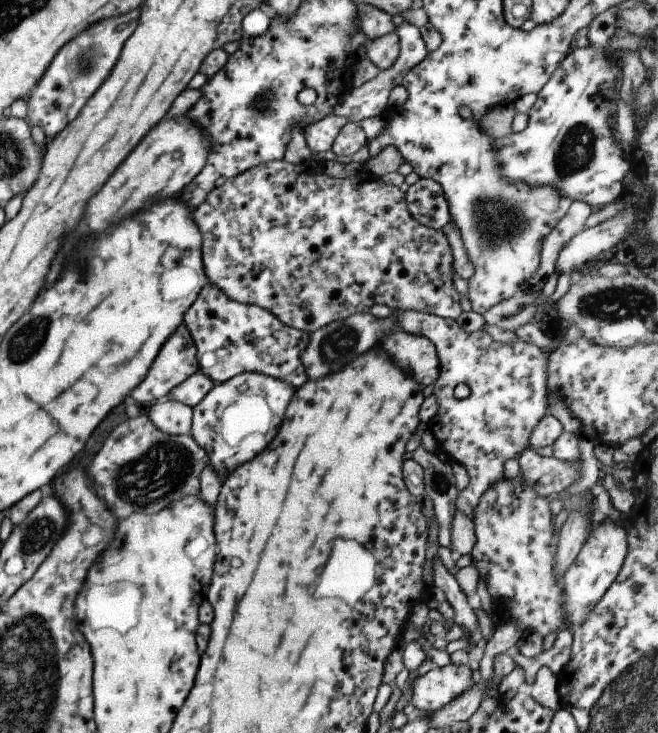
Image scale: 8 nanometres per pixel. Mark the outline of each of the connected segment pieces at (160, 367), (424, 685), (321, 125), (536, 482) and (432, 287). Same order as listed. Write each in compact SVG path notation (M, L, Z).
M182 323L162 346L162 350L156 356L156 360L152 362L152 366L150 366L146 378L142 380L142 384L138 384L130 394L140 404L142 402L154 402L162 396L168 396L173 388L176 388L180 382L184 382L186 378L192 376L198 370L197 348L194 346L190 331Z
M447 662L446 666L434 668L424 676L416 677L410 682L410 690L412 691L411 705L414 705L418 710L422 710L422 712L434 712L446 706L458 696L462 696L464 692L468 692L473 684L472 671L469 665L456 666L456 664Z
M332 115L320 122L314 122L314 126L306 126L303 134L308 148L316 154L324 154L332 148L342 127L346 126L348 122L350 120L346 120L342 116Z
M530 446L520 452L518 459L519 472L522 472L522 478L526 480L528 486L532 486L536 490L537 495L548 497L550 494L560 494L570 483L573 484L580 479L581 462L572 462L570 464L554 456L540 457L538 452Z
M315 158L305 160L302 164L292 164L286 159L276 159L266 164L260 164L246 170L242 174L225 180L221 185L215 186L208 194L206 200L195 208L192 214L200 234L202 234L202 258L207 281L214 284L230 300L244 304L257 304L264 310L269 310L289 327L312 333L332 322L342 320L362 312L369 312L371 306L383 304L392 312L420 311L458 321L462 314L460 295L454 288L452 270L454 270L454 252L450 250L450 242L441 230L428 228L418 224L408 210L405 193L399 186L383 183L364 170L358 171L353 177L336 178L328 176L324 171L323 161Z

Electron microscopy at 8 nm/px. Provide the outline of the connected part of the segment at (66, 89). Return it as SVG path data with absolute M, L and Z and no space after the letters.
M132 10L128 14L96 22L94 26L90 26L88 32L82 32L74 42L68 42L66 46L62 46L62 50L58 50L46 74L42 75L40 82L26 98L28 105L26 120L30 125L42 126L48 141L60 134L80 114L88 98L108 78L110 70L118 62L124 42L138 26L138 16L140 10Z

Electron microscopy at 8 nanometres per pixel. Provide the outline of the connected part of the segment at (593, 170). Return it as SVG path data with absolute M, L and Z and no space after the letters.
M618 5L603 13L600 13L592 22L588 25L589 44L586 47L573 47L573 49L568 53L568 56L562 60L561 65L554 71L554 74L550 77L550 80L542 87L542 90L537 94L537 100L534 102L529 115L529 125L526 129L520 133L512 133L506 138L500 138L500 140L494 141L494 150L496 150L496 156L498 156L498 164L502 166L502 179L508 180L508 182L524 182L528 186L554 186L562 196L568 196L572 200L580 200L587 202L593 210L602 208L610 204L616 198L627 195L627 192L623 188L624 178L631 170L629 159L627 157L627 151L618 142L616 142L612 126L616 128L616 100L613 100L608 95L612 95L615 90L615 84L617 79L619 84L622 84L622 68L618 66L618 60L620 60L620 52L609 51L606 47L610 42L611 38L616 33L618 26L616 26L616 16L618 16Z

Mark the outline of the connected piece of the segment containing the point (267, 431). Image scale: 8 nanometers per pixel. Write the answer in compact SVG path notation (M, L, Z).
M241 372L222 384L215 384L194 406L190 436L204 449L210 467L222 482L274 440L294 390L282 380Z

